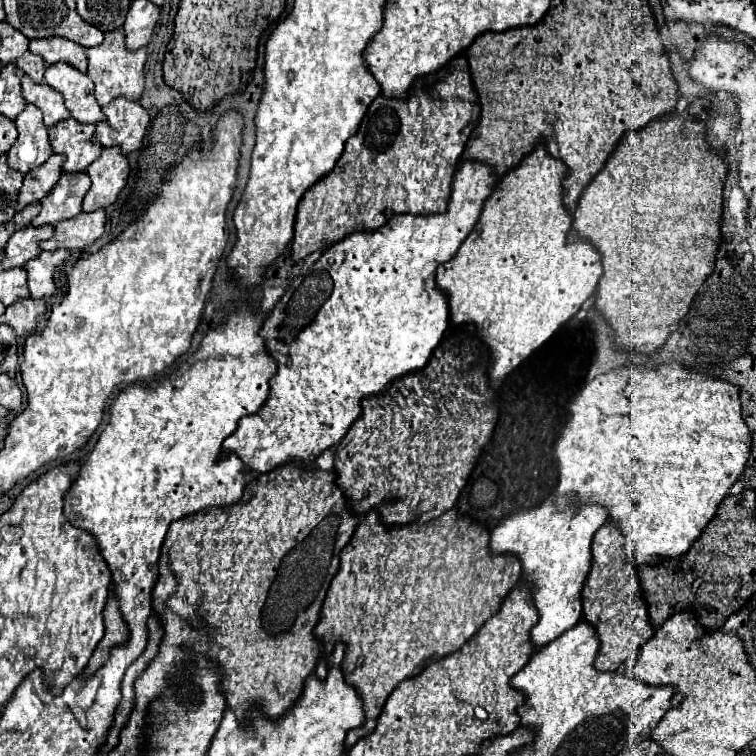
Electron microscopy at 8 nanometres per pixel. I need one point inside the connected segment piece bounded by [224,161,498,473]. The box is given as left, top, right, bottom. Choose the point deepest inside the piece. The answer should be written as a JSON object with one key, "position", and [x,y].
{"position":[369,310]}

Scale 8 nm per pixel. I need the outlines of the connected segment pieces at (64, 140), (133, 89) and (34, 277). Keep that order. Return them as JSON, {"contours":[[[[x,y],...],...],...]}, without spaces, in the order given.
{"contours":[[[[74,117],[48,129],[54,153],[66,157],[64,171],[86,171],[86,167],[100,155],[102,145],[92,139],[94,129],[96,125],[82,125]]],[[[116,29],[106,33],[102,45],[88,49],[88,77],[94,81],[96,101],[100,105],[108,105],[116,97],[126,97],[130,101],[138,101],[144,91],[144,61],[146,49],[128,51],[124,47],[124,31]]],[[[56,249],[56,251],[42,251],[38,257],[30,259],[24,265],[24,271],[28,275],[28,289],[32,299],[46,299],[54,295],[54,269],[66,265],[66,257],[70,255],[68,249]]]]}

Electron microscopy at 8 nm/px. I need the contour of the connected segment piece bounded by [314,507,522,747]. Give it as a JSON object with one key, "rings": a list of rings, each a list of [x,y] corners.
{"rings":[[[456,507],[426,523],[414,521],[412,525],[402,527],[386,527],[376,509],[372,509],[368,517],[360,519],[350,543],[340,553],[340,569],[330,583],[320,623],[314,629],[314,633],[324,641],[324,655],[334,649],[336,641],[348,645],[342,669],[346,681],[364,701],[366,723],[348,733],[346,747],[356,745],[360,737],[376,727],[384,701],[400,681],[416,677],[428,663],[460,649],[462,643],[468,641],[484,621],[496,613],[496,609],[500,609],[502,599],[518,583],[518,577],[522,575],[518,557],[490,553],[488,541],[490,531],[470,517],[460,517]]]}

